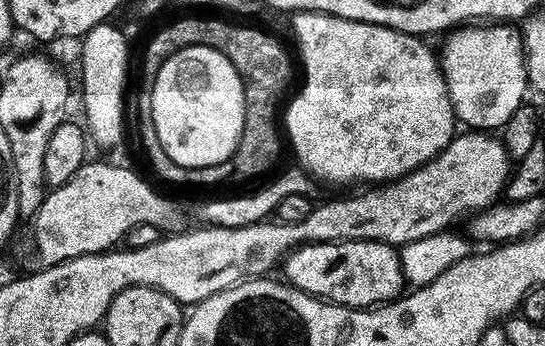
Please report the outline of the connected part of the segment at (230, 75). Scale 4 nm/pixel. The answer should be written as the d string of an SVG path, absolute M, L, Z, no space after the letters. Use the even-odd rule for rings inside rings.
M192 45L167 59L152 78L153 94L149 97L148 116L155 123L155 135L163 143L163 151L177 165L201 169L230 160L237 150L245 118L245 88L235 67L219 51L202 45Z

